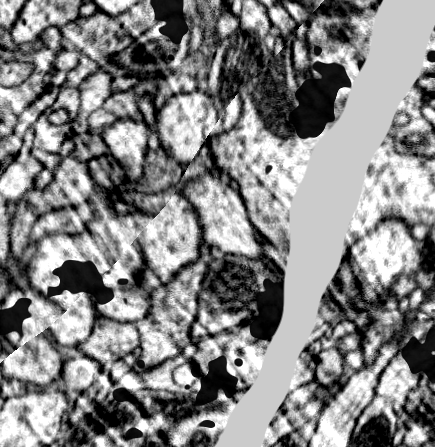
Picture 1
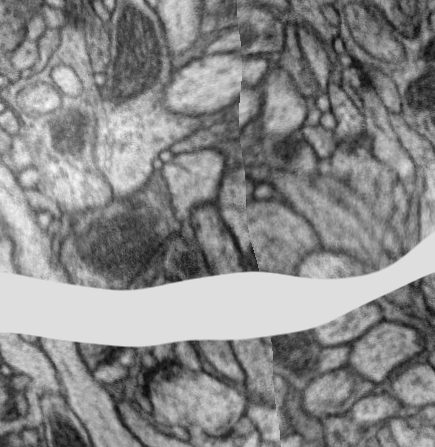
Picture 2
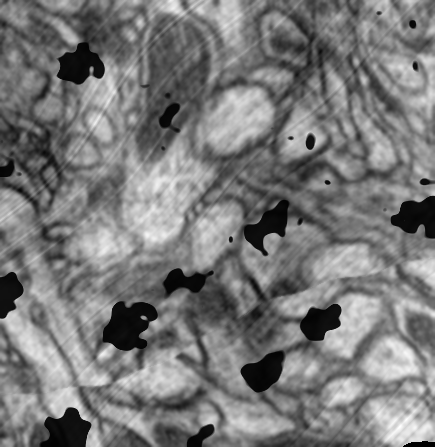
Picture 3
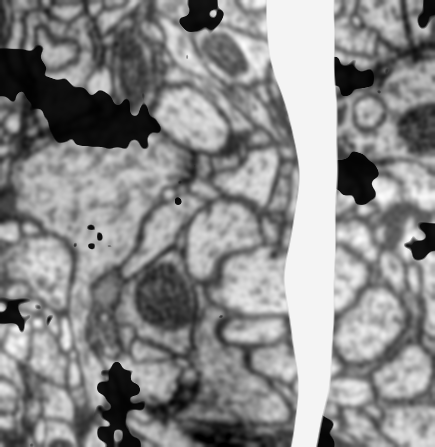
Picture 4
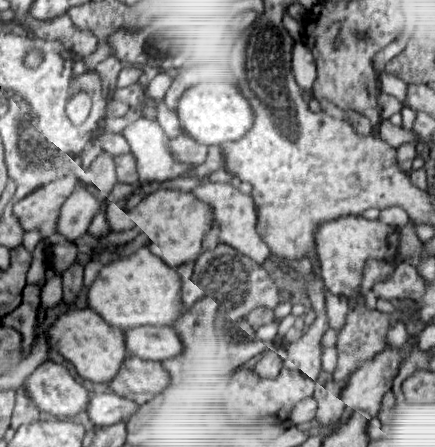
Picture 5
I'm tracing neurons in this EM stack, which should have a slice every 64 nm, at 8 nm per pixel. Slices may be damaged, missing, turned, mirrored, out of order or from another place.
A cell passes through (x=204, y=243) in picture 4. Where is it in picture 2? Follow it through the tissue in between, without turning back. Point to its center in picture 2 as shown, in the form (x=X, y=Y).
(x=265, y=242)

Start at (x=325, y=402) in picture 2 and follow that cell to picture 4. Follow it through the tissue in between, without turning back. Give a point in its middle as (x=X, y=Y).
(x=279, y=362)

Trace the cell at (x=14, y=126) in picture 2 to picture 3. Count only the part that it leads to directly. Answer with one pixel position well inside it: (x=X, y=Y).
(x=50, y=174)

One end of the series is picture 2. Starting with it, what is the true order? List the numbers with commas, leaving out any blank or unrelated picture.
2, 3, 1, 5, 4

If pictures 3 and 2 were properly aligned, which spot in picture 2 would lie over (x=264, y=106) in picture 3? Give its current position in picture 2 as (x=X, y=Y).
(x=230, y=70)

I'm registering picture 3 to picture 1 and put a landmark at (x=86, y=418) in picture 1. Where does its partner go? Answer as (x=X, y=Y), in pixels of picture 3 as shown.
(x=335, y=438)

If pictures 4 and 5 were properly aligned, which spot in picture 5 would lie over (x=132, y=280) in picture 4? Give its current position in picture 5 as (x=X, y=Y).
(x=258, y=267)

